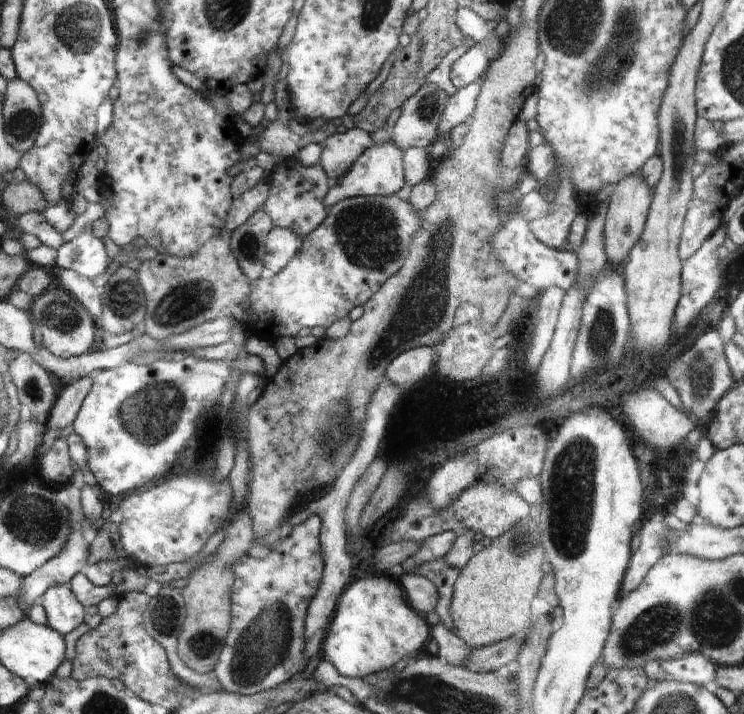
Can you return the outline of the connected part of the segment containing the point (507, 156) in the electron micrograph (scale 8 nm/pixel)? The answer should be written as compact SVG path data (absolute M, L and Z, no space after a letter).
M517 119L512 124L508 135L504 138L504 148L501 152L503 166L514 168L514 166L525 165L528 154L529 130L526 122Z

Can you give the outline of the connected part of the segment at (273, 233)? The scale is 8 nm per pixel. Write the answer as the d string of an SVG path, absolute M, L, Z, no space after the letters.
M273 228L267 236L264 266L270 272L280 272L285 264L302 248L302 237L287 228Z

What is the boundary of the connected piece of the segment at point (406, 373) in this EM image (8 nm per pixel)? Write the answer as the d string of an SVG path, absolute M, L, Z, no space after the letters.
M418 346L408 349L390 361L384 378L398 387L402 384L414 384L416 380L420 380L428 374L432 364L437 364L437 357L435 346Z

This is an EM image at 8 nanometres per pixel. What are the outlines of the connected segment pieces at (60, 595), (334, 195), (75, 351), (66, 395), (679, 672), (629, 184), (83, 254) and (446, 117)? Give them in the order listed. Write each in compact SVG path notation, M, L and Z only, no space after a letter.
M68 584L50 586L38 603L46 611L48 625L56 632L62 633L62 636L70 634L84 620L85 608Z
M391 140L382 145L373 144L350 166L346 176L340 178L340 181L330 187L324 200L326 212L330 212L330 207L338 204L340 200L346 200L350 197L397 194L405 183L403 164L403 151L398 148L394 141Z
M50 288L33 300L30 306L31 318L36 321L36 327L42 334L41 344L50 354L67 359L82 356L84 352L92 350L90 346L94 342L94 326L80 303L81 301L60 288Z
M92 375L88 378L79 378L70 386L61 389L58 404L54 404L54 416L46 422L46 431L63 429L71 426L80 410L82 401L92 388Z
M688 653L659 662L660 668L674 681L684 681L712 689L717 665L702 653Z
M640 171L624 176L620 182L614 183L614 190L608 204L608 214L604 227L604 246L610 266L622 271L622 266L628 262L630 250L636 246L644 232L644 224L648 218L648 210L652 204L652 191L642 180Z
M90 231L62 244L57 248L55 258L56 266L77 272L90 280L102 274L110 262L103 239Z
M478 78L474 82L470 82L468 86L459 88L449 96L446 108L442 112L438 128L442 132L450 132L450 128L466 123L470 119L470 114L476 106L476 96L478 96L480 87L482 86L483 79Z

